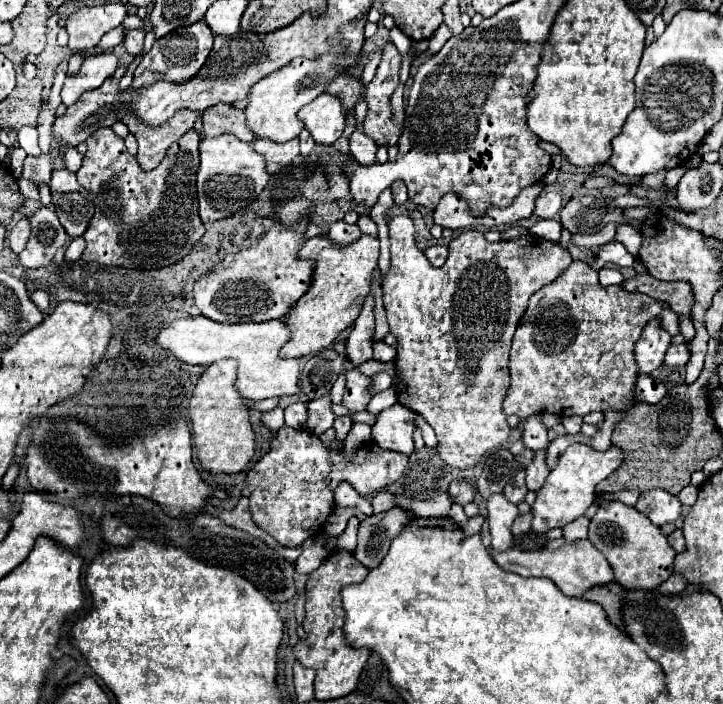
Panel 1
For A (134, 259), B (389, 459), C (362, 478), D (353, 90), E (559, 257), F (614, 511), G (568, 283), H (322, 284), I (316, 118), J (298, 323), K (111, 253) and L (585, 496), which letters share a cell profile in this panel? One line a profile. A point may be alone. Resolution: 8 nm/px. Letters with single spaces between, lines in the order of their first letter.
A K
B C
D
E
F
G
H J
I
L

